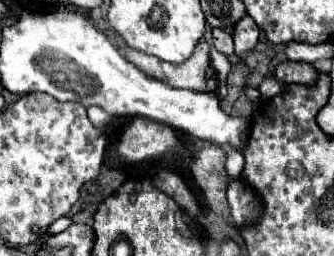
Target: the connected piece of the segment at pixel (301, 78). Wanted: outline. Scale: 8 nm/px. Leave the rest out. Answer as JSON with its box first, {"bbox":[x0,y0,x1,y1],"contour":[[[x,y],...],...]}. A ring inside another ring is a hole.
{"bbox":[274,62,318,86],"contour":[[[282,62],[278,64],[274,76],[288,84],[314,86],[318,70],[314,68],[314,64],[308,64],[308,62]]]}

